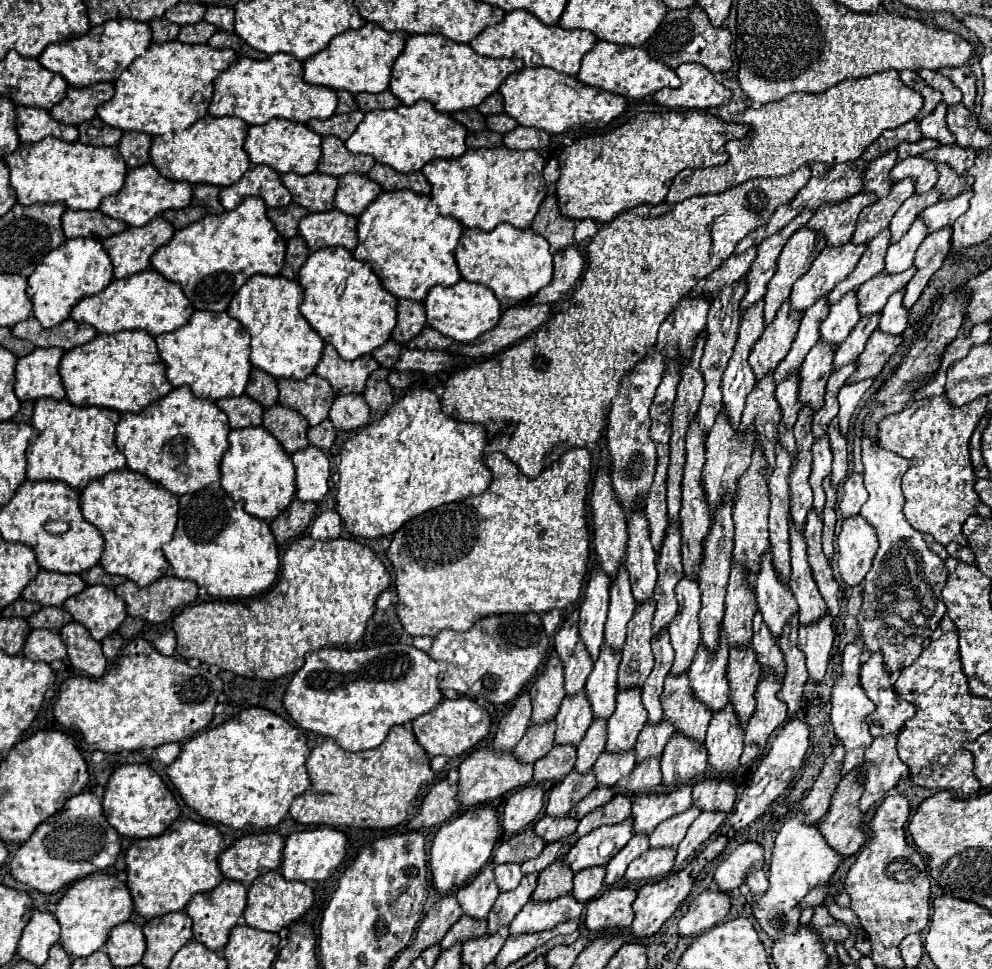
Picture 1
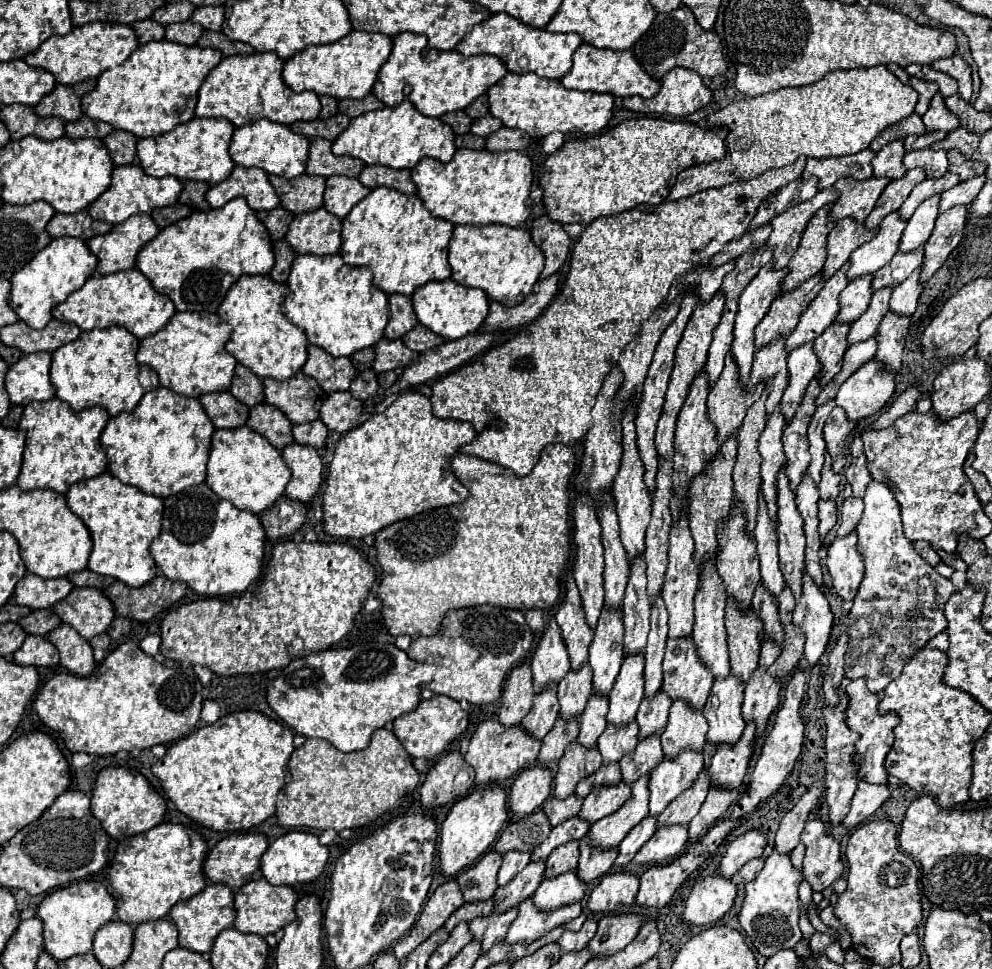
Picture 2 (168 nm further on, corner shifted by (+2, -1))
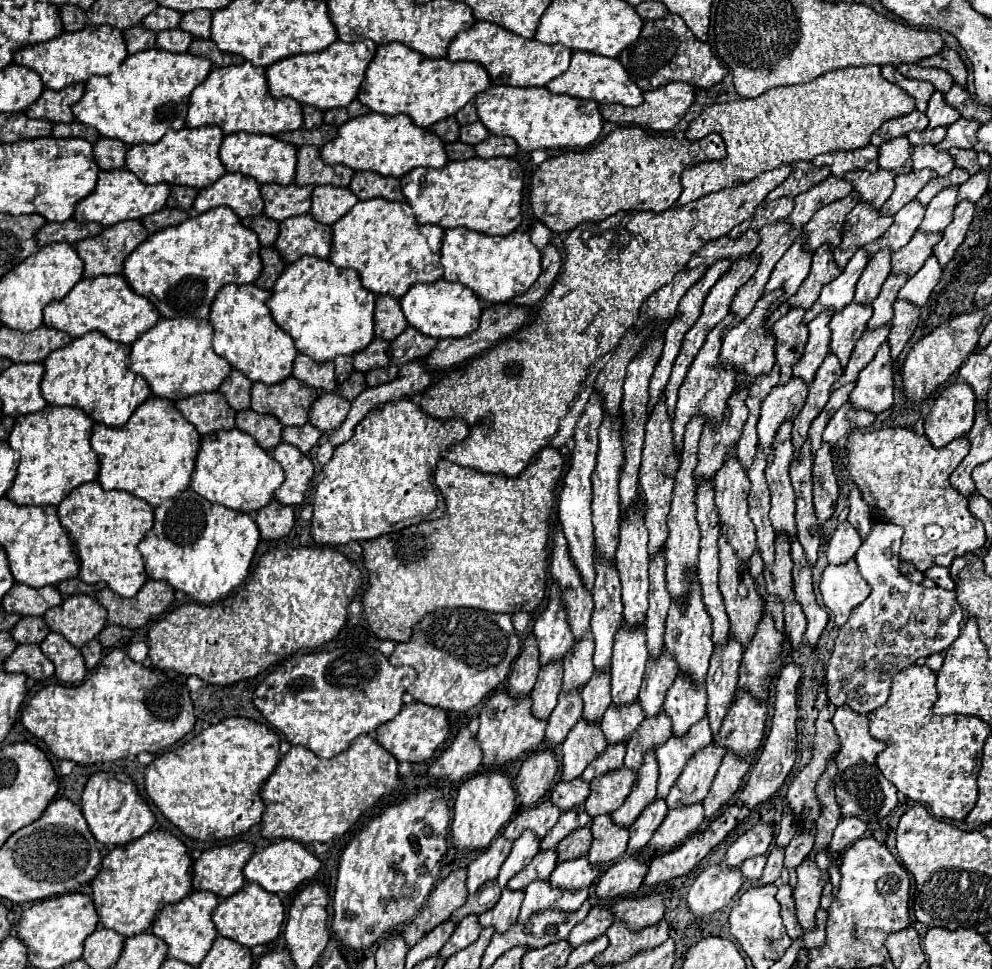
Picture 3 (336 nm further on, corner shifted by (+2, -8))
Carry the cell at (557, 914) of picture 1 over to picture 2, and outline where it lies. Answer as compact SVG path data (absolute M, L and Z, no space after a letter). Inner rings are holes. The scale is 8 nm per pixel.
M576 871L558 875L556 879L544 879L536 893L532 895L534 907L538 911L554 911L558 907L566 907L570 903L582 901L586 887L578 881Z

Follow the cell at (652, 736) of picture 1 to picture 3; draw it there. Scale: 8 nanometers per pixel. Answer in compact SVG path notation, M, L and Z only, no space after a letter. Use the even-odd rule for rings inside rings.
M666 648L662 650L662 658L658 658L658 662L646 664L646 678L642 680L642 690L638 694L638 700L646 710L648 718L656 716L662 710L666 690L672 686L676 674L678 666L674 666L674 662L666 658Z

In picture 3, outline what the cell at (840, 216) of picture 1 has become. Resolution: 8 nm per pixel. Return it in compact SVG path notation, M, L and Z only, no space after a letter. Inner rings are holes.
M882 168L876 172L850 170L850 174L844 174L844 178L852 182L854 190L860 194L860 200L872 202L874 208L880 208L894 190L894 172Z

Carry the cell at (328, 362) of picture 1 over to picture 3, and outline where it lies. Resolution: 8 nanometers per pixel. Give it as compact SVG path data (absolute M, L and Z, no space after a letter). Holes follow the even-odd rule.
M298 354L294 358L292 376L322 392L332 392L336 388L334 362L312 362L308 356Z

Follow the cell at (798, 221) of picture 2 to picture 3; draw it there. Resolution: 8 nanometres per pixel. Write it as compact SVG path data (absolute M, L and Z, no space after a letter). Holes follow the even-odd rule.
M830 174L826 180L822 180L820 184L812 186L810 190L806 190L794 198L796 206L794 206L792 214L788 216L788 222L794 228L800 228L814 216L816 210L820 210L822 206L826 206L838 198L848 196L850 192L852 192L850 182L846 182L844 178L834 178Z

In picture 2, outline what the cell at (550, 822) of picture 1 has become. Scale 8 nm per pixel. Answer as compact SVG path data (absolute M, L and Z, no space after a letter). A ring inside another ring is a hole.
M570 795L568 799L560 801L560 799L548 799L542 809L550 821L550 827L556 827L558 823L564 823L566 819L572 819L578 815L582 807L582 799L578 799L576 795Z

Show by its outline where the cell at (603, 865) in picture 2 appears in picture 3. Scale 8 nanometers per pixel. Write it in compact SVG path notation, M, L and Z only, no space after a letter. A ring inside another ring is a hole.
M602 814L592 820L592 846L588 852L590 864L608 864L620 858L626 852L628 844L628 828L614 826L608 814Z

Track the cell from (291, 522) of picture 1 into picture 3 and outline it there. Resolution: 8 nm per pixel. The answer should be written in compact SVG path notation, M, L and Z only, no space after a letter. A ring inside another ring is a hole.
M272 498L270 504L256 512L254 522L258 524L260 536L264 540L278 540L286 536L294 526L294 510Z

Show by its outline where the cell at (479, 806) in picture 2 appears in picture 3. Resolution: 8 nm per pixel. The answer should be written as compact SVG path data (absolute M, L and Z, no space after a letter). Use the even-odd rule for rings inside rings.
M482 770L476 776L462 782L454 802L454 820L452 820L452 838L460 854L470 850L486 848L498 832L510 822L516 810L516 792L512 788L510 776L502 770Z

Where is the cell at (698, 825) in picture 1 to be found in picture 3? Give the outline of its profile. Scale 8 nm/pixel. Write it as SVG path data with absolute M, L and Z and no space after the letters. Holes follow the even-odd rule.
M728 752L724 754L724 760L722 760L722 764L714 776L710 794L704 798L706 818L712 818L716 812L722 810L722 806L726 802L732 800L732 796L736 794L736 790L742 784L744 774L748 772L750 764L752 764L752 760L742 758L738 754L728 754Z

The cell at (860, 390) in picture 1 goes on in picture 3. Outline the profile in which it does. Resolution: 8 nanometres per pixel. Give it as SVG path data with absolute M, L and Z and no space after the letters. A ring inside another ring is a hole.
M884 342L872 362L860 372L856 388L850 394L850 402L858 410L868 412L882 412L892 404L892 360L890 360L890 346Z

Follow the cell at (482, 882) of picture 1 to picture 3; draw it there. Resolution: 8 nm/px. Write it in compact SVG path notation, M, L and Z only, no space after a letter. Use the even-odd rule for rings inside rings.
M496 838L470 866L468 866L468 892L474 894L484 882L488 880L496 880L498 870L502 866L502 862L506 860L506 856L510 854L512 842L506 838Z

